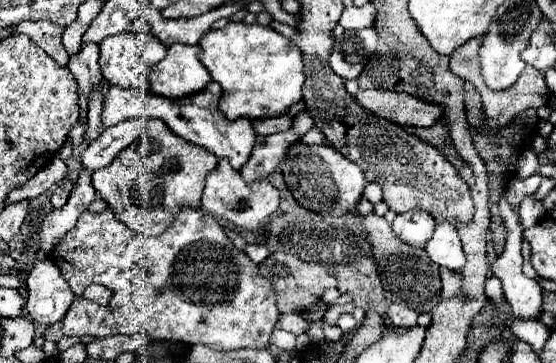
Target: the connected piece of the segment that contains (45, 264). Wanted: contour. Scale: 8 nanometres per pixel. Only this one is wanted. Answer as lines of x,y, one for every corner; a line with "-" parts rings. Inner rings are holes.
49,259
37,261
27,273
25,283
29,289
25,309
33,321
41,325
53,325
61,321
67,313
67,307
75,299
65,279
59,275
59,267
55,267

